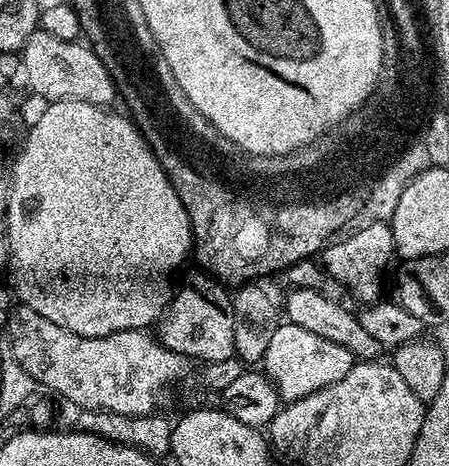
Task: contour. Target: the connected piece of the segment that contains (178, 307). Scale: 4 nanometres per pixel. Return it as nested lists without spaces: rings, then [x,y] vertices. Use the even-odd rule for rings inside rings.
[[[205,272],[196,273],[187,275],[185,283],[176,287],[168,308],[156,323],[155,337],[186,360],[202,358],[205,364],[225,361],[234,357],[235,350],[233,300],[230,291],[216,278]]]

